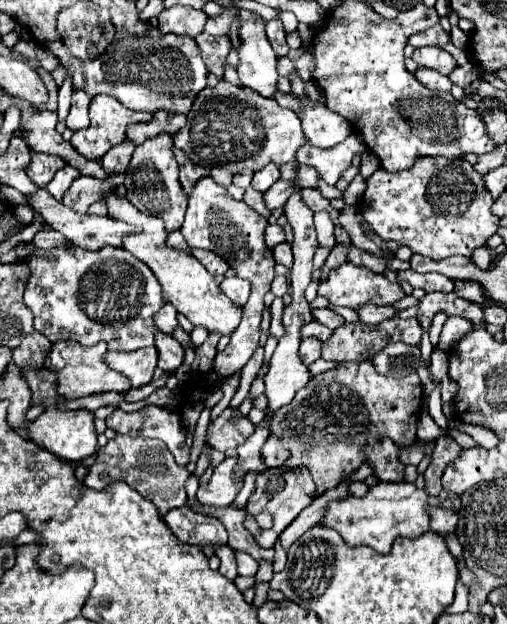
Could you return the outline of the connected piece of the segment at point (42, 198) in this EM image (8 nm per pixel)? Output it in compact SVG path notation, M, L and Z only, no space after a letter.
M37 188L35 194L27 196L27 202L33 210L37 210L43 220L53 228L53 230L59 230L61 234L65 234L75 246L79 248L87 248L87 250L97 250L99 246L121 246L123 242L123 234L125 232L135 232L135 226L129 226L125 222L119 222L119 220L113 220L113 218L103 218L103 216L89 216L89 214L77 214L75 210L67 208L63 202L57 202L53 200L53 196L45 190L45 188Z

